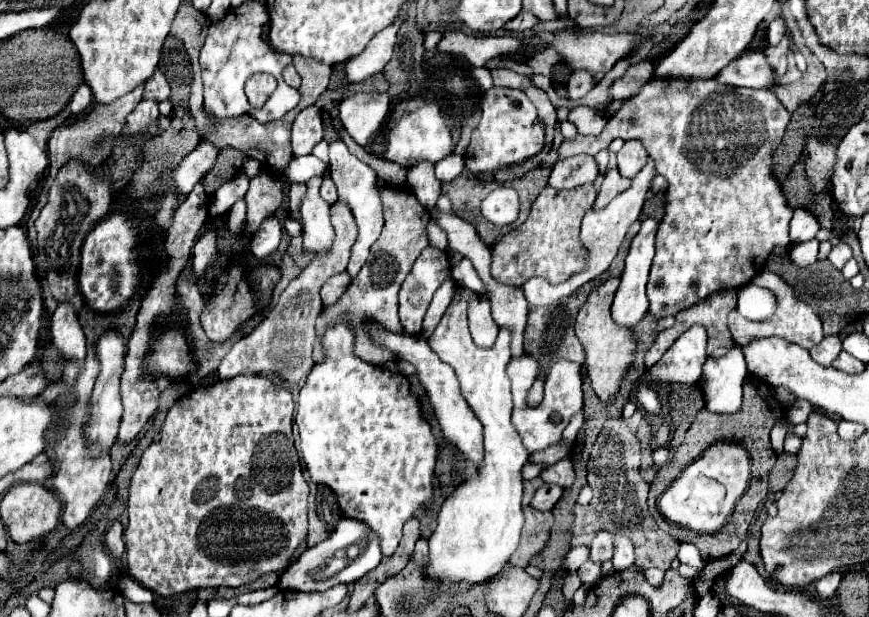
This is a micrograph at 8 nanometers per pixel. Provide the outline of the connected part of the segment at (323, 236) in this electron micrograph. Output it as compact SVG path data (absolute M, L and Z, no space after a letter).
M313 177L307 181L307 191L299 205L303 223L303 247L311 253L323 251L333 241L331 207L319 195L321 181L323 177Z

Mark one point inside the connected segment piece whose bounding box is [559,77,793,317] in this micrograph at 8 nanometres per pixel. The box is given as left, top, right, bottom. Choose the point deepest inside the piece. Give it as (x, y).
(718, 230)

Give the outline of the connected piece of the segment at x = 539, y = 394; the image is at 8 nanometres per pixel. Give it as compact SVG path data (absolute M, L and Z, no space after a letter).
M537 379L537 383L533 383L533 387L529 391L527 403L533 407L533 405L539 405L541 399L543 399L543 379Z

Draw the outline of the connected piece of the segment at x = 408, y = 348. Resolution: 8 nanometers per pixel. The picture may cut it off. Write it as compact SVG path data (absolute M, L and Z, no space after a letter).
M373 327L371 337L375 339L375 343L381 343L383 347L389 347L391 351L395 351L397 359L409 359L415 365L417 377L421 379L421 383L429 395L429 401L433 405L433 411L439 419L439 425L441 425L445 437L451 443L455 443L467 459L481 465L481 459L483 459L483 425L479 423L473 409L467 405L465 397L461 395L455 371L447 363L441 363L441 359L429 347L427 339L423 339L421 335L389 335L389 331L381 331L381 327Z

